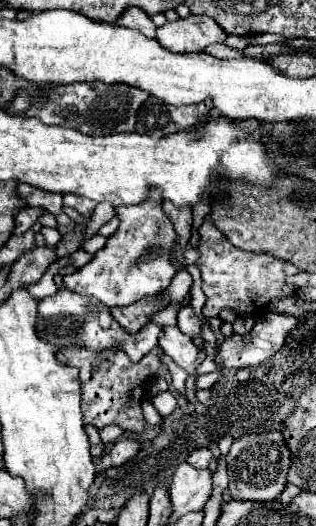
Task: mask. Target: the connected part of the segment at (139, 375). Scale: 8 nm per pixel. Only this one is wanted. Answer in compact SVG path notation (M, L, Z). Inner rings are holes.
M66 347L58 353L58 361L78 369L78 381L82 387L82 415L86 425L102 429L104 425L120 425L124 431L142 431L146 421L140 409L140 403L146 395L148 381L160 373L160 355L164 351L154 347L140 363L132 363L124 351L106 349L90 351L82 347Z

